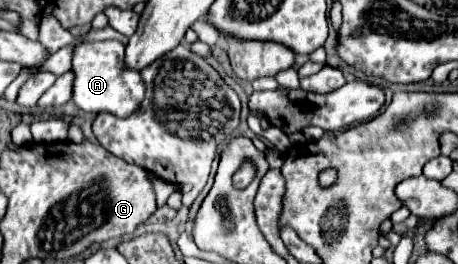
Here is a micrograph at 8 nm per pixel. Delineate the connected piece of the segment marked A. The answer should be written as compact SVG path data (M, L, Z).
M120 41L78 43L72 53L70 71L74 73L72 101L82 111L112 111L114 115L130 115L140 105L140 99L144 99L144 85L140 83L140 73L124 67L124 45Z

